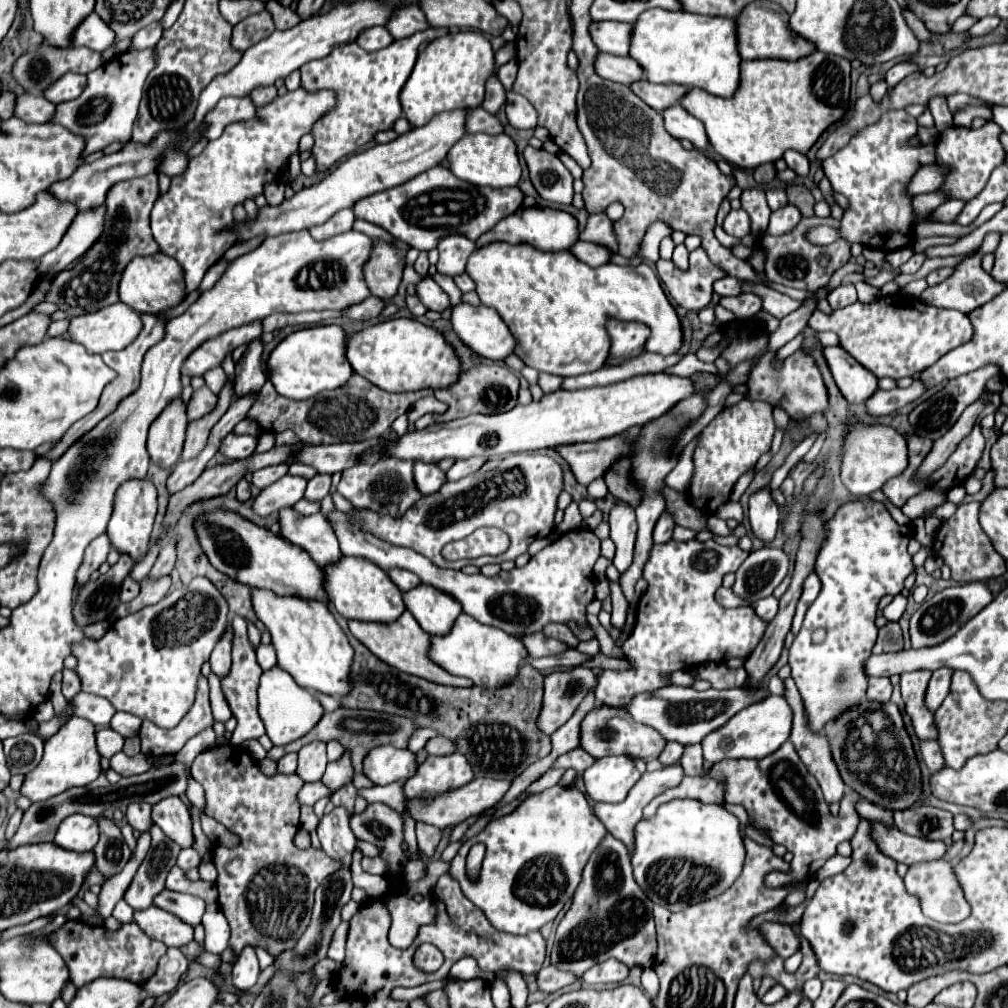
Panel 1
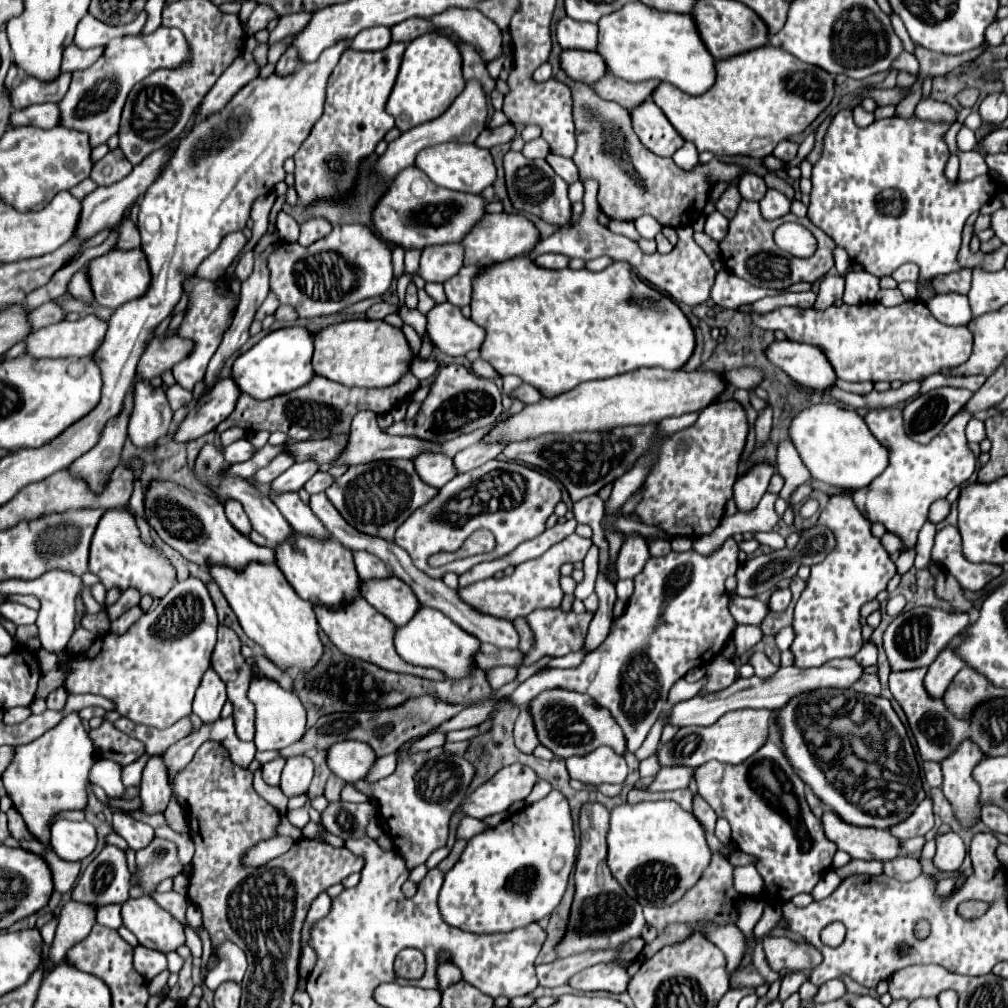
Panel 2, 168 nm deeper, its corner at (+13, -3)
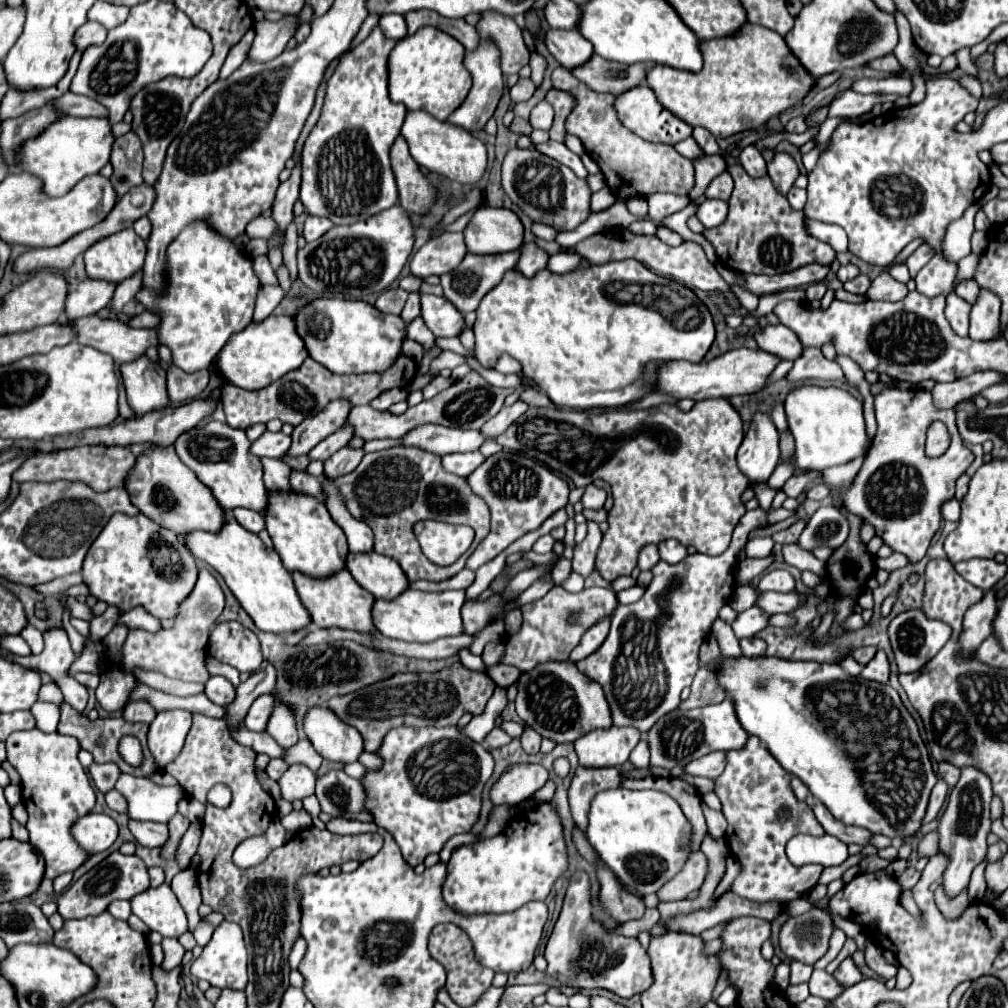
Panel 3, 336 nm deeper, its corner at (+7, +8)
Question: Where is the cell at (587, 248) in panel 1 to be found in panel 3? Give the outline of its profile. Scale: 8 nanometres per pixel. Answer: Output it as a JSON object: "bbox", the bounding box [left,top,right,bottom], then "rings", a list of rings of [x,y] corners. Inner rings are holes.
{"bbox":[514,241,548,277],"rings":[[[524,241],[520,247],[520,259],[514,269],[524,277],[532,277],[534,273],[542,271],[546,263],[548,263],[548,253],[538,245],[534,245],[532,241]]]}

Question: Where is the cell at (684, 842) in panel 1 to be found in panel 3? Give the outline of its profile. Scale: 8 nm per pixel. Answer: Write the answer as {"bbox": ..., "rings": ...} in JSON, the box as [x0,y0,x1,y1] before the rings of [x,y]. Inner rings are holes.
{"bbox":[586,789,688,895],"rings":[[[606,789],[600,791],[588,811],[586,839],[596,849],[600,859],[618,875],[618,879],[636,889],[640,895],[656,893],[672,879],[688,859],[688,821],[672,801],[658,791]]]}

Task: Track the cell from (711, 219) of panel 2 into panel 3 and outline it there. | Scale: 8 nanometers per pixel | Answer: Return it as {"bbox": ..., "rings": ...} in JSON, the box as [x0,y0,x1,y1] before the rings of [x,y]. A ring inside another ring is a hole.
{"bbox":[696,199,728,227],"rings":[[[706,199],[698,211],[696,217],[704,227],[716,227],[724,223],[724,217],[728,213],[728,203],[720,201],[720,199]]]}

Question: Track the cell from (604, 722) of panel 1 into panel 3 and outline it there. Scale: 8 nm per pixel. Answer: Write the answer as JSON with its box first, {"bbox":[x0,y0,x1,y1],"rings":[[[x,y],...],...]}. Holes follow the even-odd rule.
{"bbox":[514,661,612,743],"rings":[[[544,661],[534,669],[520,673],[514,703],[518,717],[530,729],[556,743],[572,743],[592,729],[612,725],[604,691],[596,681],[584,677],[572,661]]]}

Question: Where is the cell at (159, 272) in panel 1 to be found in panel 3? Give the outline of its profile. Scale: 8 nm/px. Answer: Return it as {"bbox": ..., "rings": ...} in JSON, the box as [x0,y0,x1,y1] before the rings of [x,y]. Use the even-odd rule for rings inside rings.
{"bbox":[84,229,146,283],"rings":[[[124,229],[110,237],[104,237],[84,251],[86,273],[92,279],[122,283],[142,269],[146,257],[146,241],[134,233],[134,229]]]}

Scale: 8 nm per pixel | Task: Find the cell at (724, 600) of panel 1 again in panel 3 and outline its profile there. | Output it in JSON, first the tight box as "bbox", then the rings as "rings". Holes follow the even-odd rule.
{"bbox":[756,591,806,613],"rings":[[[796,591],[790,593],[760,593],[756,603],[768,611],[768,613],[794,613],[796,609],[800,609],[806,599],[800,597]]]}

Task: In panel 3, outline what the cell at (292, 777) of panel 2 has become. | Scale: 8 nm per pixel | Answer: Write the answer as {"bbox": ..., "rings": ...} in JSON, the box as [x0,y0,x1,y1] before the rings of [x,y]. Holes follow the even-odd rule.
{"bbox":[278,765,316,803],"rings":[[[290,765],[290,769],[282,775],[282,779],[278,779],[280,795],[288,803],[302,801],[304,797],[312,795],[314,783],[316,783],[316,775],[304,765]]]}

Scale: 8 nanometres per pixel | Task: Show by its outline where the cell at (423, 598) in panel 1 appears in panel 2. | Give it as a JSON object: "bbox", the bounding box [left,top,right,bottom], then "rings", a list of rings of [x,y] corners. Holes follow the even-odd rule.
{"bbox":[364,576,422,626],"rings":[[[392,576],[386,580],[366,580],[364,598],[396,626],[406,626],[414,614],[422,608],[412,588],[400,578]]]}

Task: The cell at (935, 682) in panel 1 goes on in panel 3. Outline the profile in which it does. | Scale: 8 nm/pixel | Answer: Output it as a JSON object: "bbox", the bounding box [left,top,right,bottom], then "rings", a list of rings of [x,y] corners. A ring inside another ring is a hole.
{"bbox":[960,591,998,653],"rings":[[[988,591],[982,601],[974,603],[966,615],[964,615],[964,629],[960,635],[960,645],[964,653],[974,653],[984,637],[992,633],[992,623],[998,613],[998,603],[996,603],[996,593]]]}

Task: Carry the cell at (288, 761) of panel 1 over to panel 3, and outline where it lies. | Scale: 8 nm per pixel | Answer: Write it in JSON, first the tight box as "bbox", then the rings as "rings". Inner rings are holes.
{"bbox":[266,759,290,781],"rings":[[[270,759],[268,767],[266,767],[266,773],[268,773],[268,777],[270,777],[270,779],[278,781],[278,779],[280,779],[280,775],[282,775],[288,767],[290,767],[290,765],[288,765],[284,759]]]}

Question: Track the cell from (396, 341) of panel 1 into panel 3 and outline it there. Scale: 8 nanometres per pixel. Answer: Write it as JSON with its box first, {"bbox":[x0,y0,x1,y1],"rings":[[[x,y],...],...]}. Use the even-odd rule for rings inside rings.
{"bbox":[294,299,406,375],"rings":[[[314,299],[294,315],[294,323],[308,355],[332,373],[340,375],[388,369],[388,365],[396,361],[406,337],[404,329],[400,329],[398,315],[384,315],[370,303],[350,299]]]}

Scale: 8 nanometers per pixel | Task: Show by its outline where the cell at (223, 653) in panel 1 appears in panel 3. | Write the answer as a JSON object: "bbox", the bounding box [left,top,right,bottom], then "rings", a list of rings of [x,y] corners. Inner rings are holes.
{"bbox":[204,675,236,707],"rings":[[[220,675],[208,679],[204,693],[206,693],[206,697],[208,697],[212,703],[222,705],[222,707],[230,705],[230,703],[234,701],[234,697],[236,697],[234,685],[232,685],[226,677],[220,677]]]}

